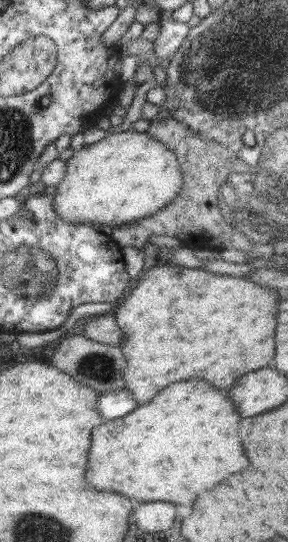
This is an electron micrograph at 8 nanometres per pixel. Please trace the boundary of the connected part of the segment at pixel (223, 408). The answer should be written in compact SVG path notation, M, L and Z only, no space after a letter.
M184 380L168 384L148 404L133 408L126 416L104 420L92 427L84 480L88 488L116 492L138 502L192 504L204 488L248 468L248 460L238 442L238 420L226 394L210 388L206 382Z

